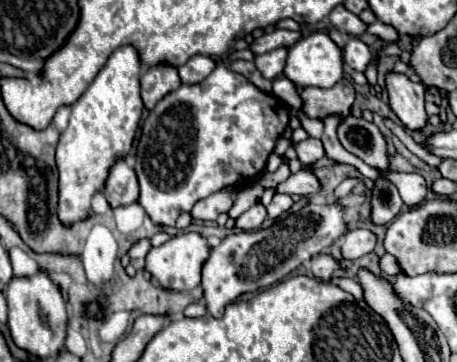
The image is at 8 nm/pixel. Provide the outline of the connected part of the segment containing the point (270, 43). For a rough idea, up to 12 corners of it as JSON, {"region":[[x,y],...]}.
{"region":[[274,30],[254,40],[252,52],[264,54],[290,48],[300,32]]}

